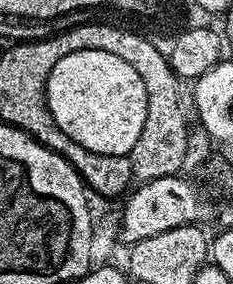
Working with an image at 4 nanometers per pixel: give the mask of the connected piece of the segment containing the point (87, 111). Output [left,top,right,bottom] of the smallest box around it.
[46,50,146,155]

